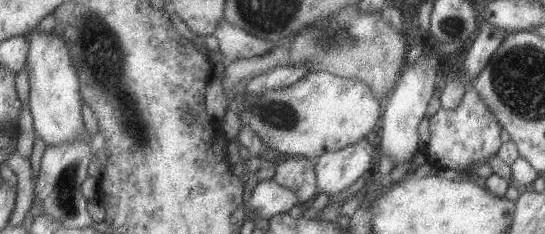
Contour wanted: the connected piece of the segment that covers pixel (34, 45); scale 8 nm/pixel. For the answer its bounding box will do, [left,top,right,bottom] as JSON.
[23,27,84,147]

